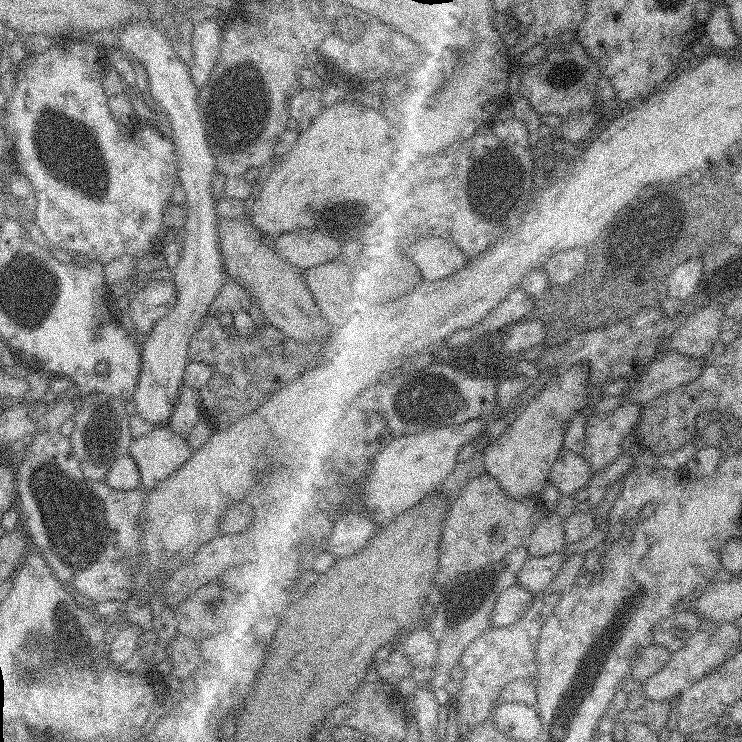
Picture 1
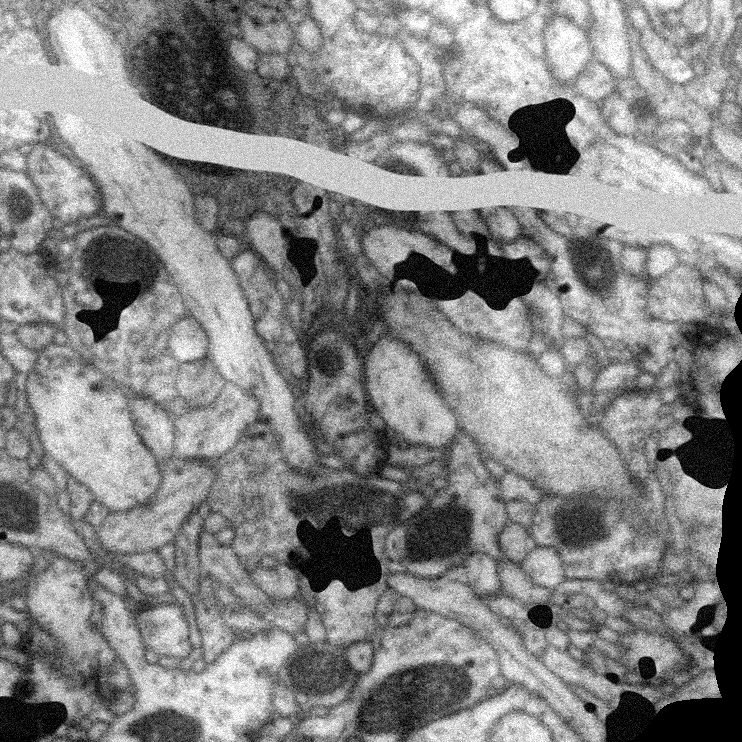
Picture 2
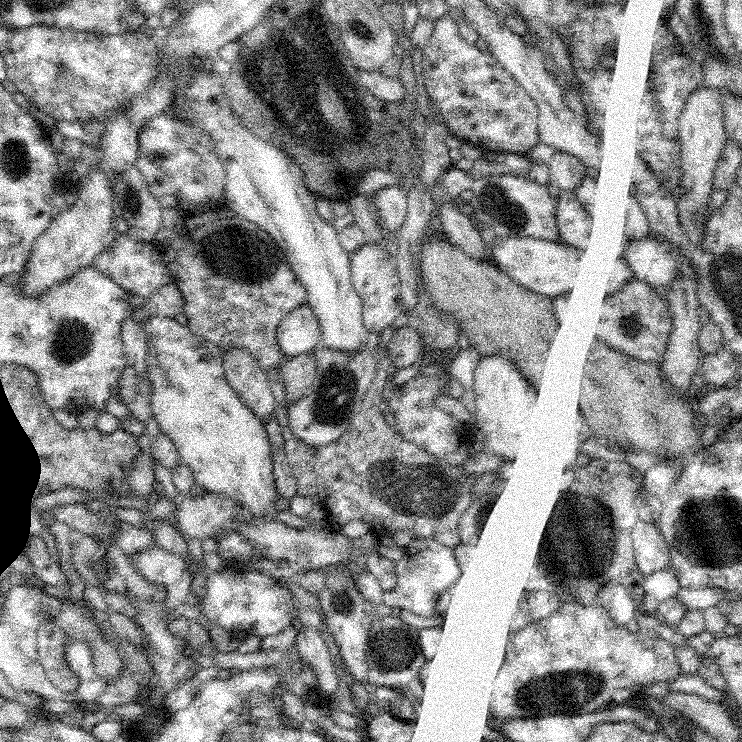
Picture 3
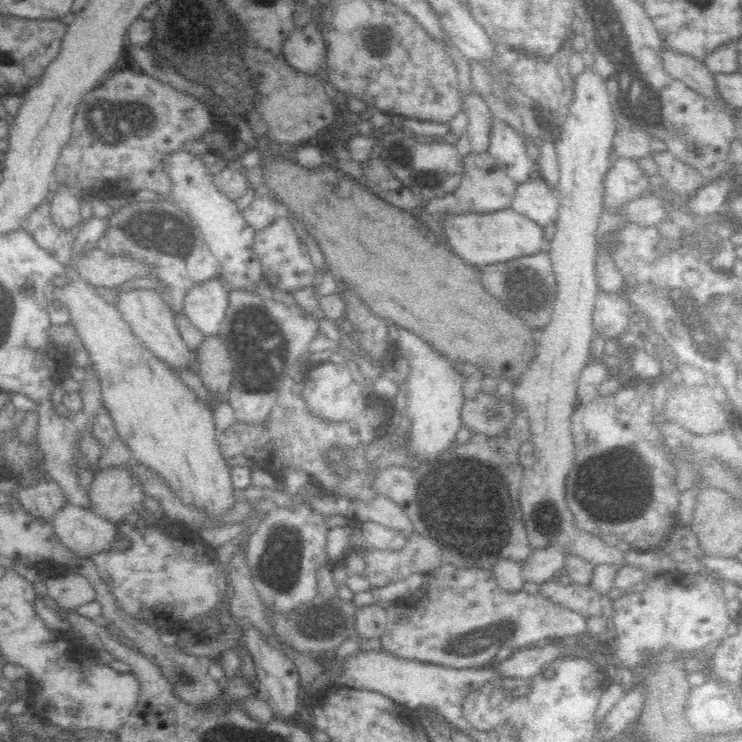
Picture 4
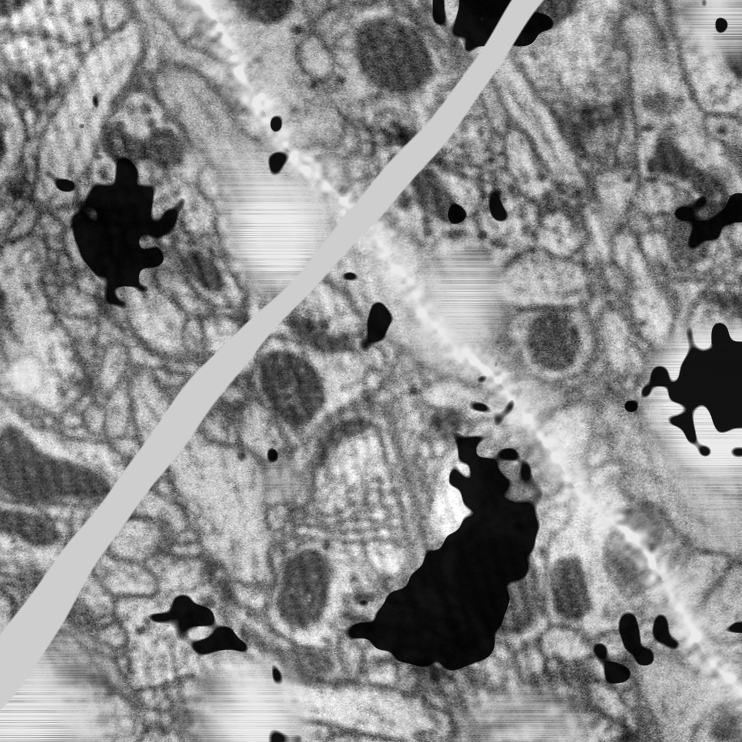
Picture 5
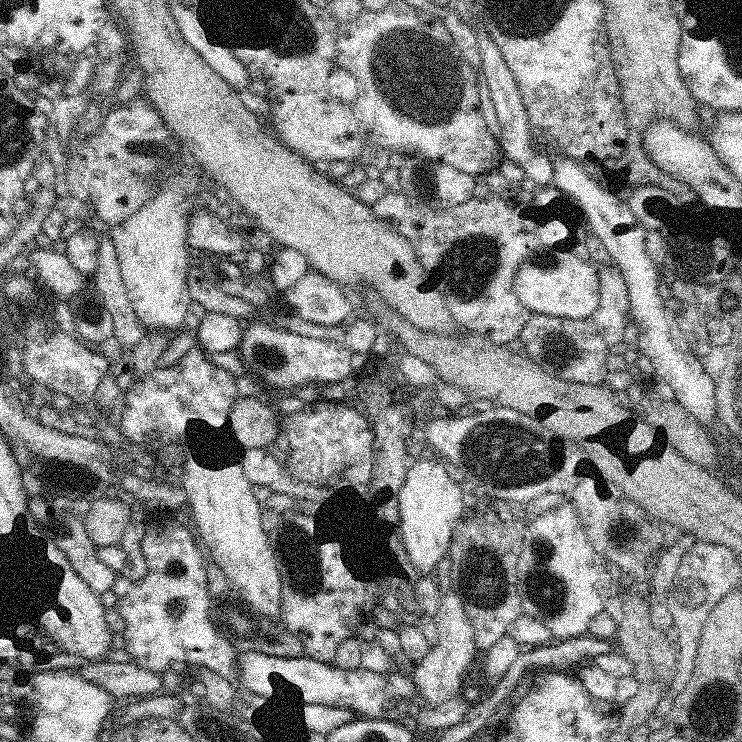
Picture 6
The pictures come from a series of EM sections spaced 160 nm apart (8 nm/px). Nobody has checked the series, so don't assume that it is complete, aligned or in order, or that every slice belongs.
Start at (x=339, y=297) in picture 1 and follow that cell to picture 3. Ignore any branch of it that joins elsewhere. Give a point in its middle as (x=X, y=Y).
(x=322, y=417)

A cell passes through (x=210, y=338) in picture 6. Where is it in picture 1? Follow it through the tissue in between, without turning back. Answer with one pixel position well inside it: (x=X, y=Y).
(x=436, y=259)

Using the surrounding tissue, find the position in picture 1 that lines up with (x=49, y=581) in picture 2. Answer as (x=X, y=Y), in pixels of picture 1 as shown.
(x=176, y=155)

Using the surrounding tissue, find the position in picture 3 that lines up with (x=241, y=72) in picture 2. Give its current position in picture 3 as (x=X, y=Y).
(x=358, y=92)

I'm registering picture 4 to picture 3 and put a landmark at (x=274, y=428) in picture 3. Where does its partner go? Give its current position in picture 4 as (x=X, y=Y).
(x=198, y=401)

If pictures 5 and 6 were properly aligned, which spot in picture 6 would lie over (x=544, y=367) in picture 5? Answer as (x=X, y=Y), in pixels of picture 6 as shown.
(x=541, y=367)

